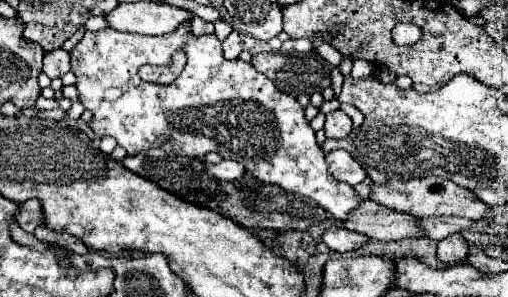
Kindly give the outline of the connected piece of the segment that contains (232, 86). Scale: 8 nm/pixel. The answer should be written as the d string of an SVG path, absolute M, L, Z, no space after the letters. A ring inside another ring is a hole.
M189 22L163 36L141 36L117 32L113 28L85 32L83 40L71 52L71 72L77 76L77 90L83 106L93 112L93 118L89 122L91 130L101 138L113 136L117 144L127 150L129 156L135 156L149 148L161 148L167 154L191 158L203 158L209 152L217 152L227 160L241 162L261 182L271 182L287 192L297 192L315 200L325 212L341 222L347 220L349 212L361 202L361 198L357 198L355 190L349 184L337 182L327 172L325 154L315 140L315 130L303 116L301 104L293 96L279 92L275 84L267 76L257 72L249 62L243 62L239 58L225 60L221 42L215 38L215 34L199 38L189 36ZM179 48L187 52L187 64L173 84L151 84L139 78L137 70L143 64L167 66L171 54Z

